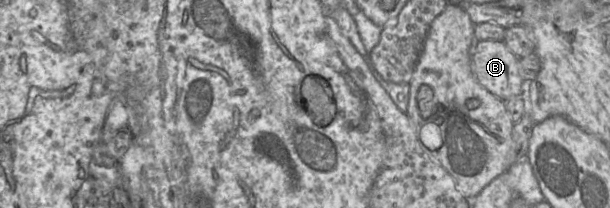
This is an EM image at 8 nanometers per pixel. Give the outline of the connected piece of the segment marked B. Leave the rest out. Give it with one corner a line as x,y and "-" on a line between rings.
480,40
473,45
471,68
478,83
503,101
523,94
519,58
503,41

